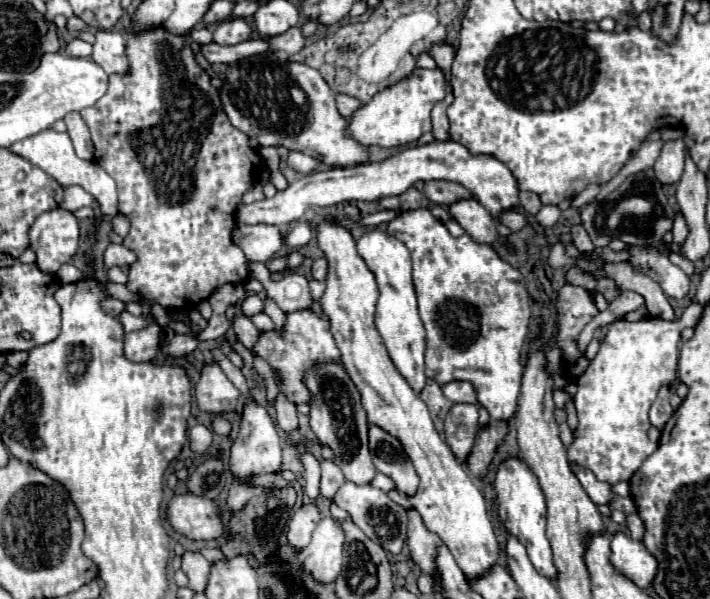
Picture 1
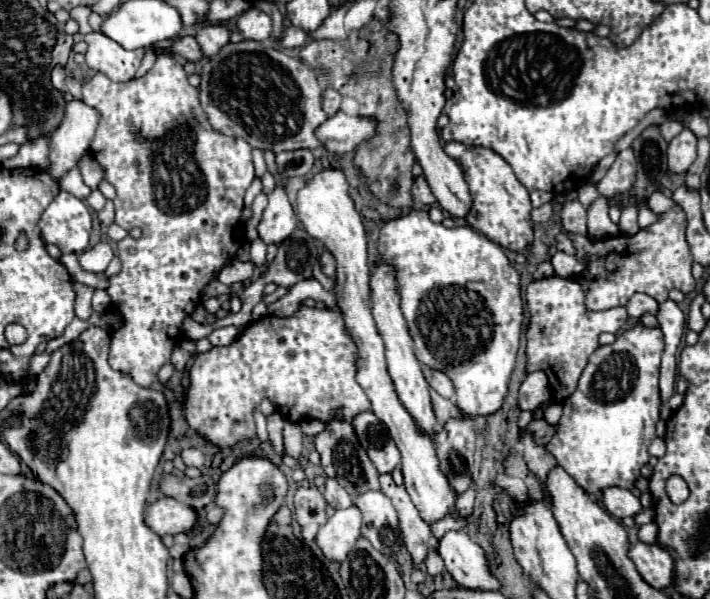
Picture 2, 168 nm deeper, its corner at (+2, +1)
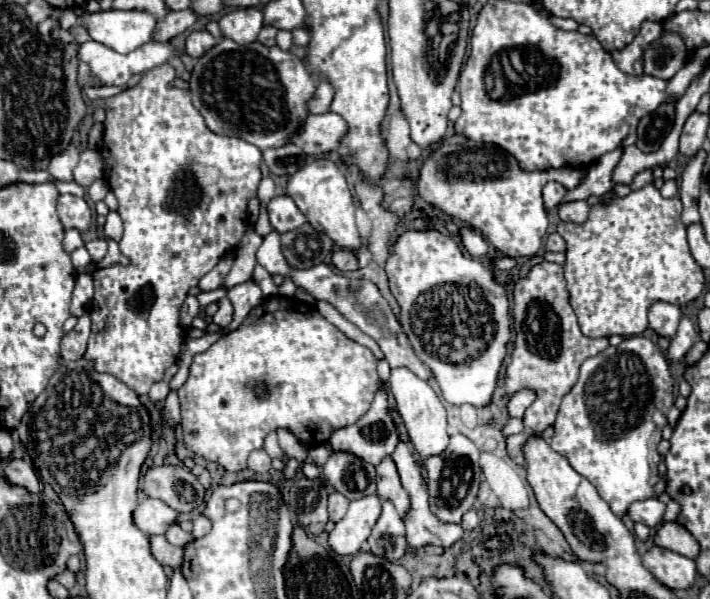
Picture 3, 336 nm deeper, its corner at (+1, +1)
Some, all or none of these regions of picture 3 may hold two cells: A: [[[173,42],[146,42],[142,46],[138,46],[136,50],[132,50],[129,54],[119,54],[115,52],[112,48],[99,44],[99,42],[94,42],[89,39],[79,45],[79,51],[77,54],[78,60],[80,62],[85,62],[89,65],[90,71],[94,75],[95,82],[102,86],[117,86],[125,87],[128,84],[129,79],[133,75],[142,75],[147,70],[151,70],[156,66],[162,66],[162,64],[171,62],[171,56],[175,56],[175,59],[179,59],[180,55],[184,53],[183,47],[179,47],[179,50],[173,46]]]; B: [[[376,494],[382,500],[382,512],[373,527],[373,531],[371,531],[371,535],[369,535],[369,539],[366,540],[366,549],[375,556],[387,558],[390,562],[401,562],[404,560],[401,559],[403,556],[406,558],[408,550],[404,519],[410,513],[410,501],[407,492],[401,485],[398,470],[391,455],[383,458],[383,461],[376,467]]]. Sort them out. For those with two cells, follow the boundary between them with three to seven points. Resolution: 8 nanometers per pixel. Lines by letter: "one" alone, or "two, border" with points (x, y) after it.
A: one
B: two, border (382, 501), (387, 500), (403, 519)

